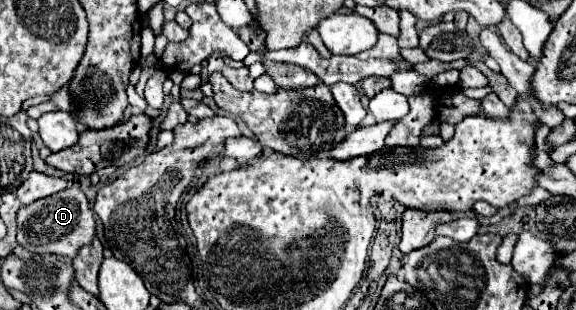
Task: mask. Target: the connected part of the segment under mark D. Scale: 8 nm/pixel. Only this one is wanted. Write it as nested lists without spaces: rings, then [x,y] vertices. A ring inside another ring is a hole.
[[[67,188],[29,206],[21,206],[17,212],[17,226],[17,242],[25,250],[39,254],[61,254],[75,258],[77,252],[95,238],[95,216],[87,196],[79,188]]]

